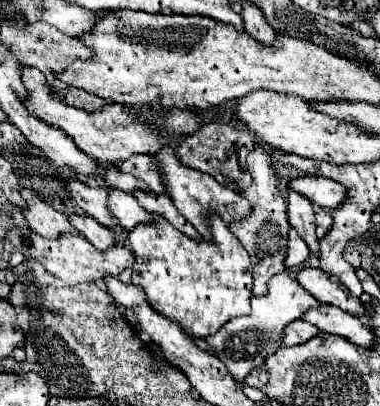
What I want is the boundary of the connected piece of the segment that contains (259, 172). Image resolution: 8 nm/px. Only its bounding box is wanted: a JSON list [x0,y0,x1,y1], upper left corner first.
[230,146,288,296]

